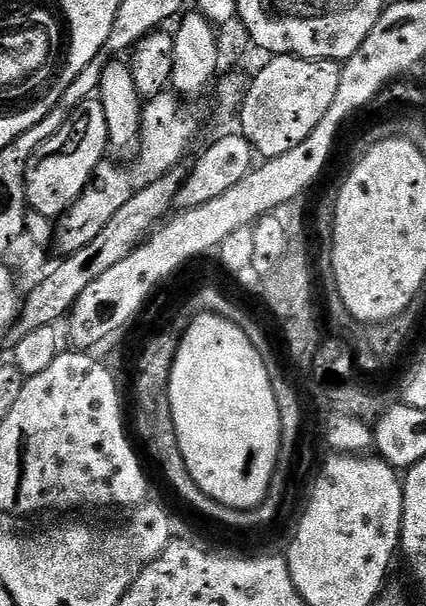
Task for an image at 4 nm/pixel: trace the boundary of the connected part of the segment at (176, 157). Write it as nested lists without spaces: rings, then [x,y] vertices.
[[[159,93],[145,100],[142,108],[142,127],[140,130],[140,148],[142,153],[135,161],[134,167],[113,167],[107,161],[99,162],[88,186],[79,199],[69,204],[70,212],[62,223],[62,229],[56,235],[56,242],[63,247],[63,252],[79,251],[124,209],[124,205],[132,196],[156,182],[161,175],[175,170],[179,166],[182,154],[190,147],[194,134],[198,131],[198,123],[188,108],[182,107],[183,100],[174,93]]]

